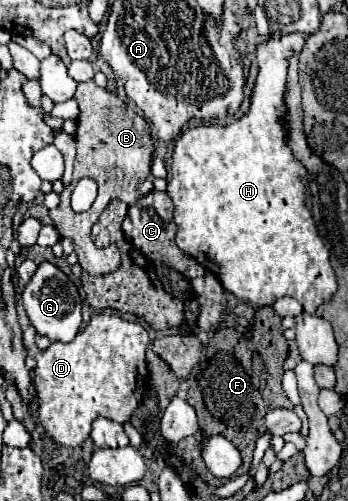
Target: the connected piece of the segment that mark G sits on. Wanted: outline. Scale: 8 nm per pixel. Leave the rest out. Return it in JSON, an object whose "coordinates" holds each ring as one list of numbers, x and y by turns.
{"coordinates":[[43,260,29,284,23,290,21,304,41,336,47,336,51,342,71,342,81,326,81,298,75,284,69,280,65,272,61,272,55,264]]}

